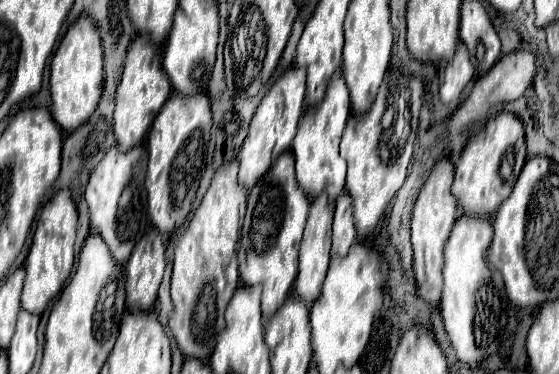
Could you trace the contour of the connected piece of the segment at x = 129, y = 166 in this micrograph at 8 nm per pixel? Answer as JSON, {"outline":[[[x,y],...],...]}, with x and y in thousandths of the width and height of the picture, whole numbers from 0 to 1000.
{"outline":[[[209,390],[195,396],[184,417],[184,428],[174,439],[174,449],[163,460],[159,471],[159,492],[152,503],[152,540],[159,551],[159,567],[163,567],[163,620],[174,620],[188,652],[195,658],[195,674],[199,684],[213,701],[213,706],[224,706],[231,695],[231,679],[238,668],[234,652],[227,647],[216,647],[209,636],[209,620],[206,620],[206,572],[209,572],[209,535],[213,535],[213,519],[216,508],[227,497],[227,487],[234,481],[234,465],[238,465],[238,433],[231,422],[227,406],[216,406]]]}

